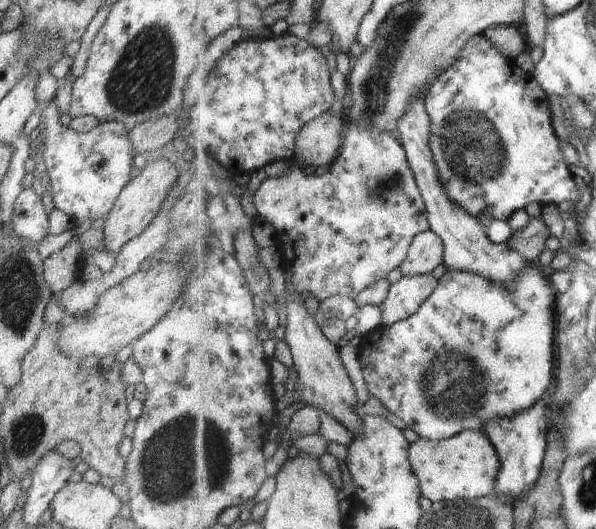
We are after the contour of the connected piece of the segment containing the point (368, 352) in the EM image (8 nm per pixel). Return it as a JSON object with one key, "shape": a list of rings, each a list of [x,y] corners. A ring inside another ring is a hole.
{"shape":[[[530,265],[517,281],[517,287],[510,287],[488,281],[481,275],[448,269],[439,280],[436,291],[413,317],[393,326],[380,325],[356,342],[371,396],[381,400],[421,438],[436,441],[448,441],[466,430],[484,430],[492,420],[515,418],[540,404],[547,389],[553,385],[555,373],[555,291],[545,283],[547,272],[537,265]],[[513,289],[521,293],[517,303],[511,299]],[[449,341],[453,341],[453,351],[459,355],[447,355]]]}

